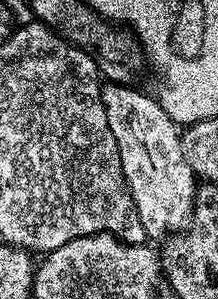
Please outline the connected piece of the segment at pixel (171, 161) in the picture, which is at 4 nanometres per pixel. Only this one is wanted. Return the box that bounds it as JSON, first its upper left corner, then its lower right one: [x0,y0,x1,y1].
[102,83,198,237]

